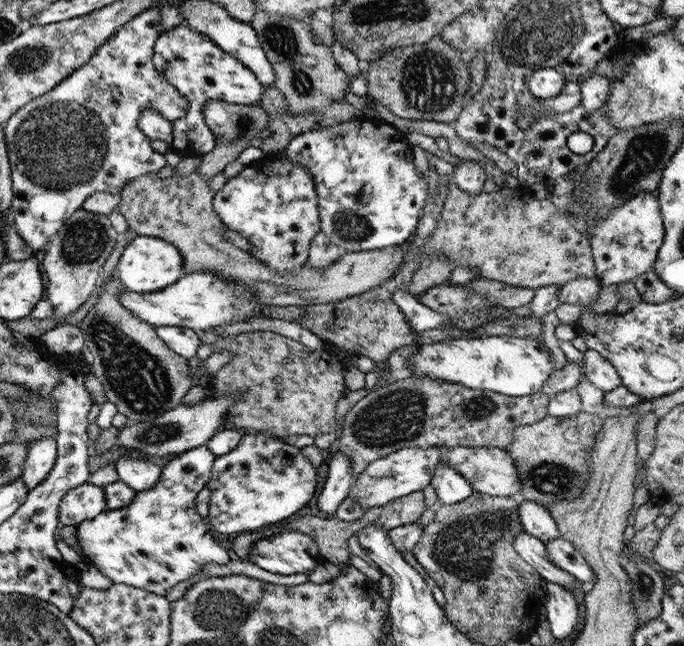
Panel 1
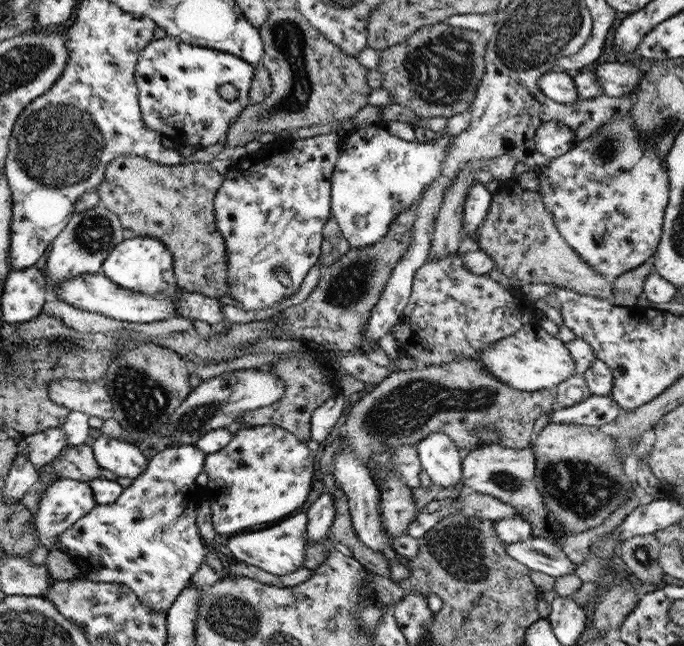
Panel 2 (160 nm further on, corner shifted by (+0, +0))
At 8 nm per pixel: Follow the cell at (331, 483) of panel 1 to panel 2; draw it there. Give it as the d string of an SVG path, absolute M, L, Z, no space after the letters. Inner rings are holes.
M330 492L322 493L309 506L306 520L306 543L312 540L321 540L330 530L330 524L335 518L335 506Z

